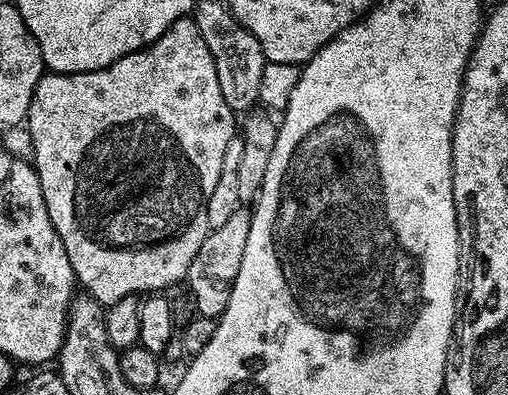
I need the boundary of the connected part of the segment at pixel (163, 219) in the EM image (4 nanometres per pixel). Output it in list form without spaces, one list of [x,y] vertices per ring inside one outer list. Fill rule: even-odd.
[[[192,18],[177,20],[155,42],[138,52],[127,54],[111,66],[91,70],[90,72],[51,72],[46,71],[35,86],[27,117],[29,126],[29,144],[33,147],[31,163],[37,171],[39,186],[43,190],[43,202],[51,218],[51,226],[67,250],[67,262],[71,262],[76,283],[81,284],[88,295],[94,296],[97,303],[108,306],[119,302],[119,298],[137,296],[138,294],[157,294],[169,290],[172,284],[186,279],[191,266],[191,258],[203,246],[203,238],[211,231],[207,222],[207,202],[211,198],[215,185],[219,183],[219,170],[223,170],[223,154],[227,154],[227,142],[239,128],[238,117],[223,102],[223,90],[219,90],[219,74],[215,74],[215,58],[199,34],[199,26]]]

